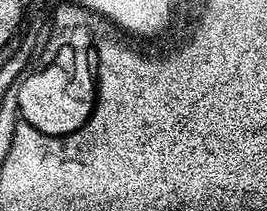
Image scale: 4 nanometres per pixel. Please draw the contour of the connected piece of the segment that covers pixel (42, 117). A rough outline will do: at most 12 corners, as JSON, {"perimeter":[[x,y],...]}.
{"perimeter":[[59,56],[24,75],[20,119],[53,137],[90,118],[99,67]]}

